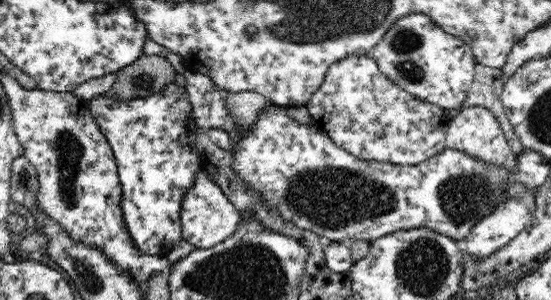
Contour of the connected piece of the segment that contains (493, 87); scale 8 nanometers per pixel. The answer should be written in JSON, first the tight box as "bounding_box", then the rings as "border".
{"bounding_box":[449,64,525,156],"border":[[[476,64],[475,75],[473,76],[471,85],[468,87],[469,89],[464,102],[459,107],[449,109],[449,115],[451,118],[454,118],[462,108],[468,108],[468,106],[482,106],[487,108],[498,119],[509,141],[511,150],[518,156],[525,149],[516,136],[501,101],[503,87],[507,80],[501,68],[492,68],[484,66],[483,64]]]}

